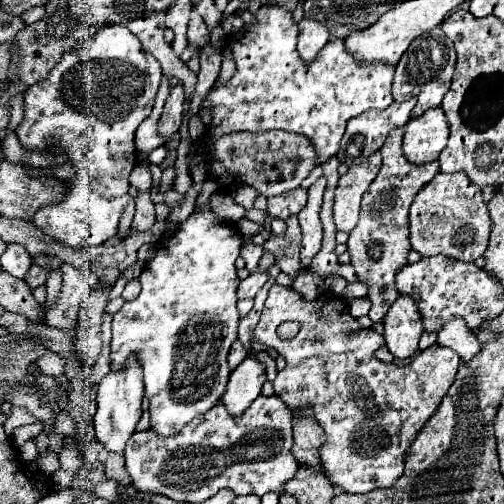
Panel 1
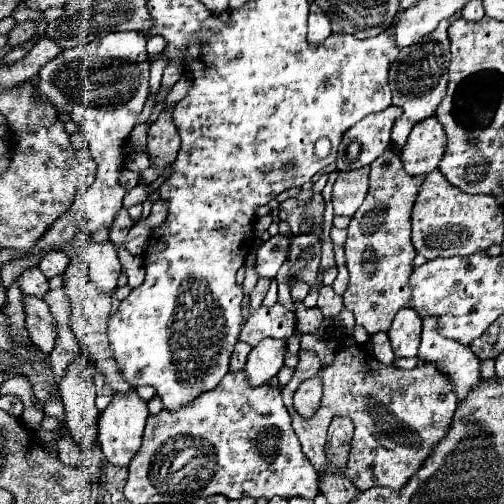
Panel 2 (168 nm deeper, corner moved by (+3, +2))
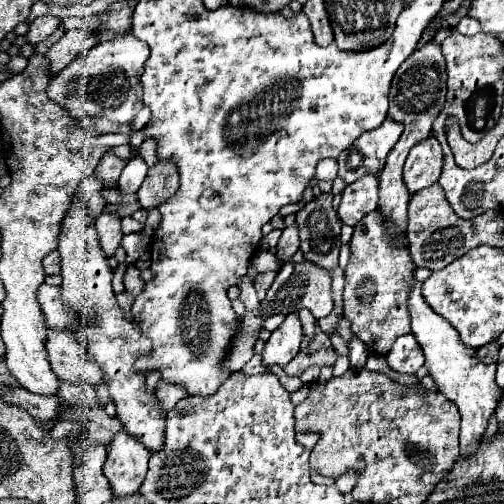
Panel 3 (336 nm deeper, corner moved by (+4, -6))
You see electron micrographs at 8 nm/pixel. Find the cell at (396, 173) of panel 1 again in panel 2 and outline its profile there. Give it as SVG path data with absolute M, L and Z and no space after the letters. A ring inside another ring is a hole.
M390 144L384 150L384 156L378 156L372 162L368 196L362 202L362 206L356 210L356 214L352 216L352 222L348 226L348 238L346 238L344 250L346 250L346 266L348 266L348 272L350 272L350 282L348 282L348 288L346 288L342 298L344 298L346 310L354 312L356 324L364 326L368 330L368 334L388 332L394 314L400 308L410 306L408 276L414 268L412 260L416 256L416 250L410 242L410 210L414 206L414 200L418 196L418 188L422 186L422 182L424 182L424 176L410 176L410 174L404 172L400 154L398 154L396 146Z

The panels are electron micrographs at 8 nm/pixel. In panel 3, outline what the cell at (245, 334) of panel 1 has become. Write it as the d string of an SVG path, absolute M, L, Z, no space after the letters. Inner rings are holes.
M265 272L265 274L259 274L259 276L255 278L255 288L257 288L259 300L263 300L263 296L267 294L267 290L271 288L275 276L277 276L277 272Z

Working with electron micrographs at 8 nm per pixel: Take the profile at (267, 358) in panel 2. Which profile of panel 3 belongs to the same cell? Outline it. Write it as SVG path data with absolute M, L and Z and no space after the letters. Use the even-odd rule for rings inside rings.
M291 312L285 316L283 324L271 332L271 338L263 350L263 362L267 368L273 364L287 366L295 354L299 354L299 344L303 340L303 326L299 320L299 312Z

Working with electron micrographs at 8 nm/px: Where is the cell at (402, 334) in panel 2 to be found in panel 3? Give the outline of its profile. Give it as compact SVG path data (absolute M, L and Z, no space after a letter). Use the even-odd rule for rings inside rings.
M405 334L405 336L397 338L391 352L385 358L387 358L387 364L391 370L403 372L403 374L415 374L425 362L423 350L419 348L413 334Z

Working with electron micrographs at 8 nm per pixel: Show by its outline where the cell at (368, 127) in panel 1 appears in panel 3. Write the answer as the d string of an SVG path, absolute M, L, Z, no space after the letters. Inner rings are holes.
M385 120L379 128L365 132L339 158L339 176L351 184L365 174L379 174L385 166L387 154L403 134L403 124Z

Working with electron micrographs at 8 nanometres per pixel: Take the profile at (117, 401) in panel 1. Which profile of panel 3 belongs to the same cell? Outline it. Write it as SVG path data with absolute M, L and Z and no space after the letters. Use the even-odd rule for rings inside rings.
M125 430L113 436L103 472L115 496L129 496L139 492L143 476L147 474L149 456L151 452L147 452L147 448Z

